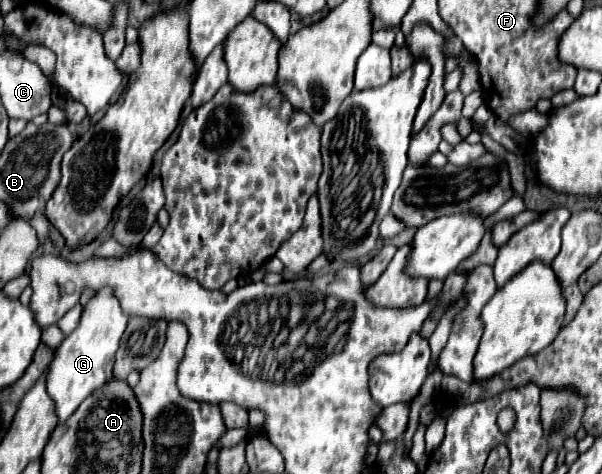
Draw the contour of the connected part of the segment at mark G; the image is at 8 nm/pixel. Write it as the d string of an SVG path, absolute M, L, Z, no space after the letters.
M110 287L96 291L94 297L84 305L78 327L64 337L60 347L56 349L54 361L48 367L48 393L56 403L58 423L64 423L76 407L96 389L100 389L112 377L114 355L120 345L120 337L128 325L128 315L122 311L120 301L112 295Z

